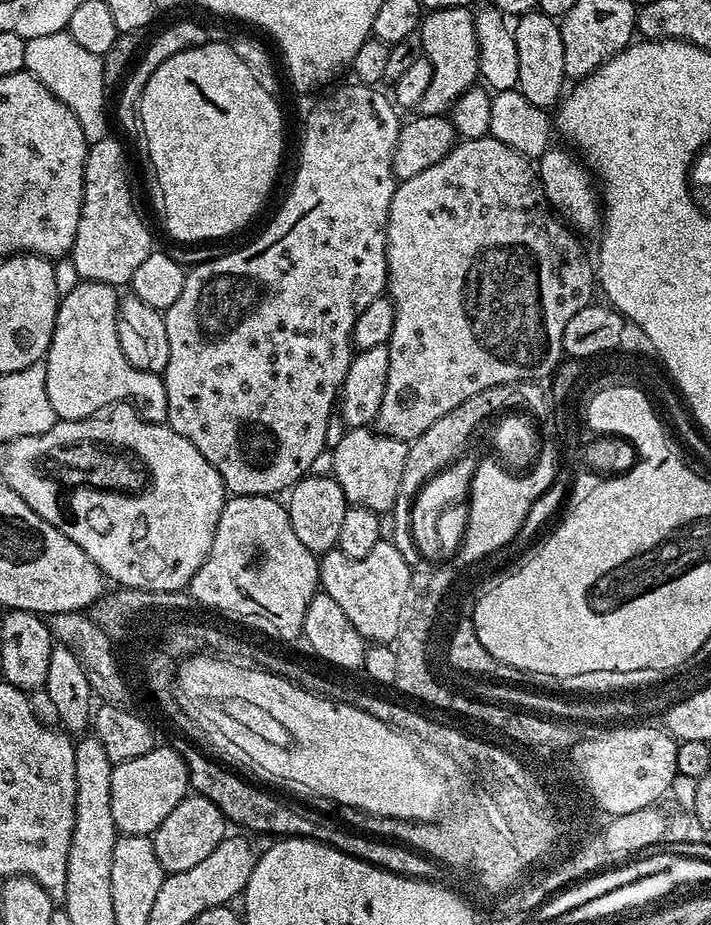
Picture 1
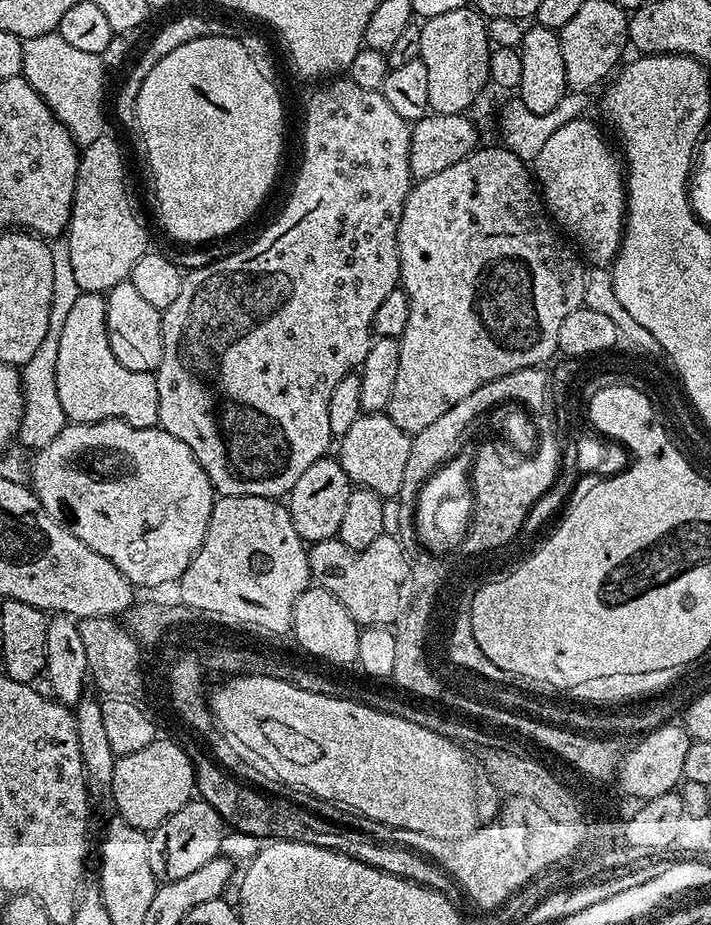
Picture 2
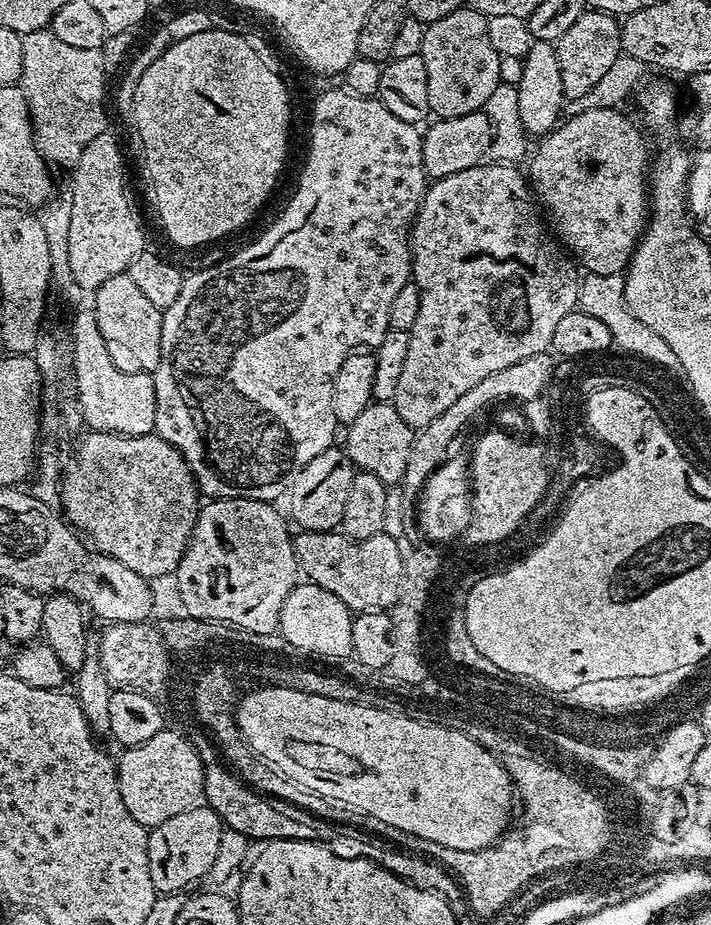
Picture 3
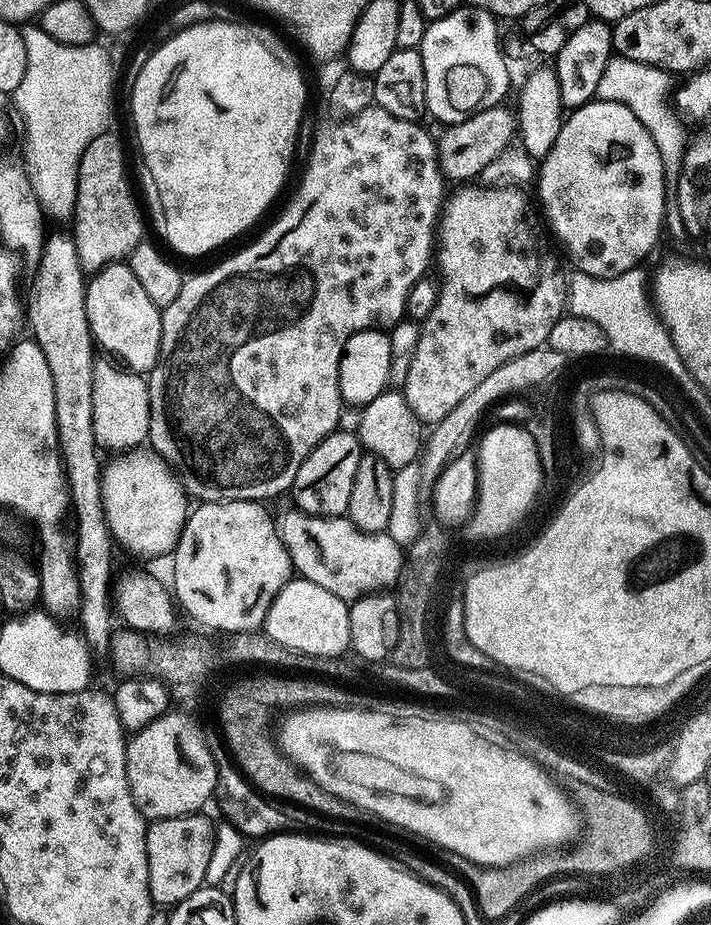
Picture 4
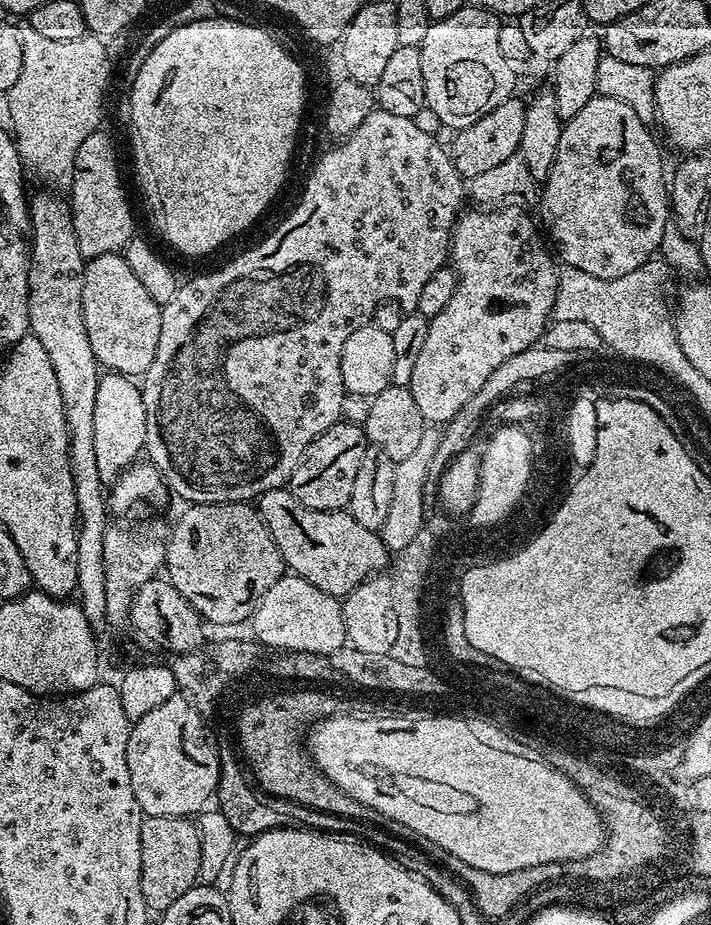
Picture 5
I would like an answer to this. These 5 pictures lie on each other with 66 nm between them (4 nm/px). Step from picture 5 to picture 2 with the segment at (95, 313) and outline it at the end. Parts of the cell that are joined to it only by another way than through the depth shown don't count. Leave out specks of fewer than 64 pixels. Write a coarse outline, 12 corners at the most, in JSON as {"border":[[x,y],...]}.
{"border":[[131,279],[106,294],[114,358],[135,372],[162,362],[162,312]]}

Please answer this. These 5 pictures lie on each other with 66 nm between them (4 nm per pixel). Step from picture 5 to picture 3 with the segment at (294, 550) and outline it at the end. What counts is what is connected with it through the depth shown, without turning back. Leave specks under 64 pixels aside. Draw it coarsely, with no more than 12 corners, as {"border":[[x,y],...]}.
{"border":[[297,531],[298,568],[353,614],[391,610],[401,541]]}

